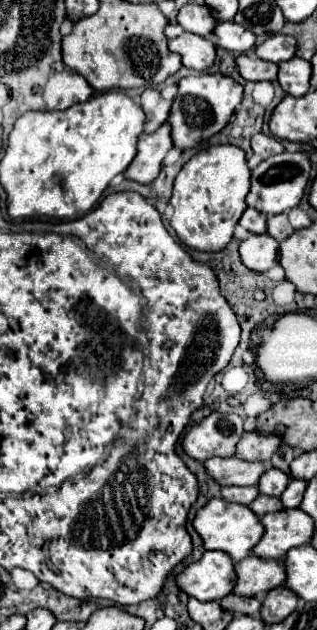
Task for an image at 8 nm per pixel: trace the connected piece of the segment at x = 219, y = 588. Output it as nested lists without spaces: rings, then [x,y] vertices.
[[[206,551],[198,561],[180,571],[174,581],[188,597],[198,601],[220,601],[232,591],[232,581],[236,581],[232,569],[234,563],[226,553]]]

